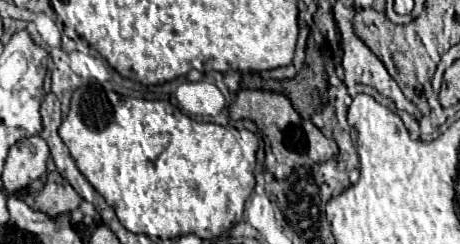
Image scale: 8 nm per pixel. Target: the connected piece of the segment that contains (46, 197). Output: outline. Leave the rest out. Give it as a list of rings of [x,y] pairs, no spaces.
[[[49,172],[47,184],[41,190],[41,194],[35,198],[33,208],[49,216],[59,216],[59,214],[67,214],[79,208],[81,200],[83,198],[73,190],[73,186],[67,180],[63,180],[59,172]]]

